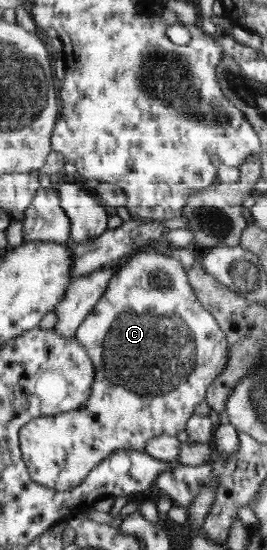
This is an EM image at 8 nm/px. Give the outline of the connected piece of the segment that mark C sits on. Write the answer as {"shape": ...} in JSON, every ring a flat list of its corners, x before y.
{"shape":[[151,250,139,251,127,257,119,266,119,273,109,281,107,291,95,305,95,309,87,315,85,321,79,326,76,335,78,341,86,346,90,351,91,360,96,368,96,381,92,395,89,397,89,403,83,410,75,412,61,413,59,416,41,417,32,420,28,425,22,428,20,441,22,443,22,454,30,470,30,477,37,484,47,487,55,492,69,492,82,485,90,473,97,468,107,456,117,450,135,450,145,452,147,441,157,436,173,435,177,437,181,431,186,431,188,422,194,417,195,407,205,401,210,386,219,378,219,375,226,369,229,360,229,343,227,335,214,313,203,306,199,301,195,288,189,284,189,274,181,265,179,259,170,257]]}

